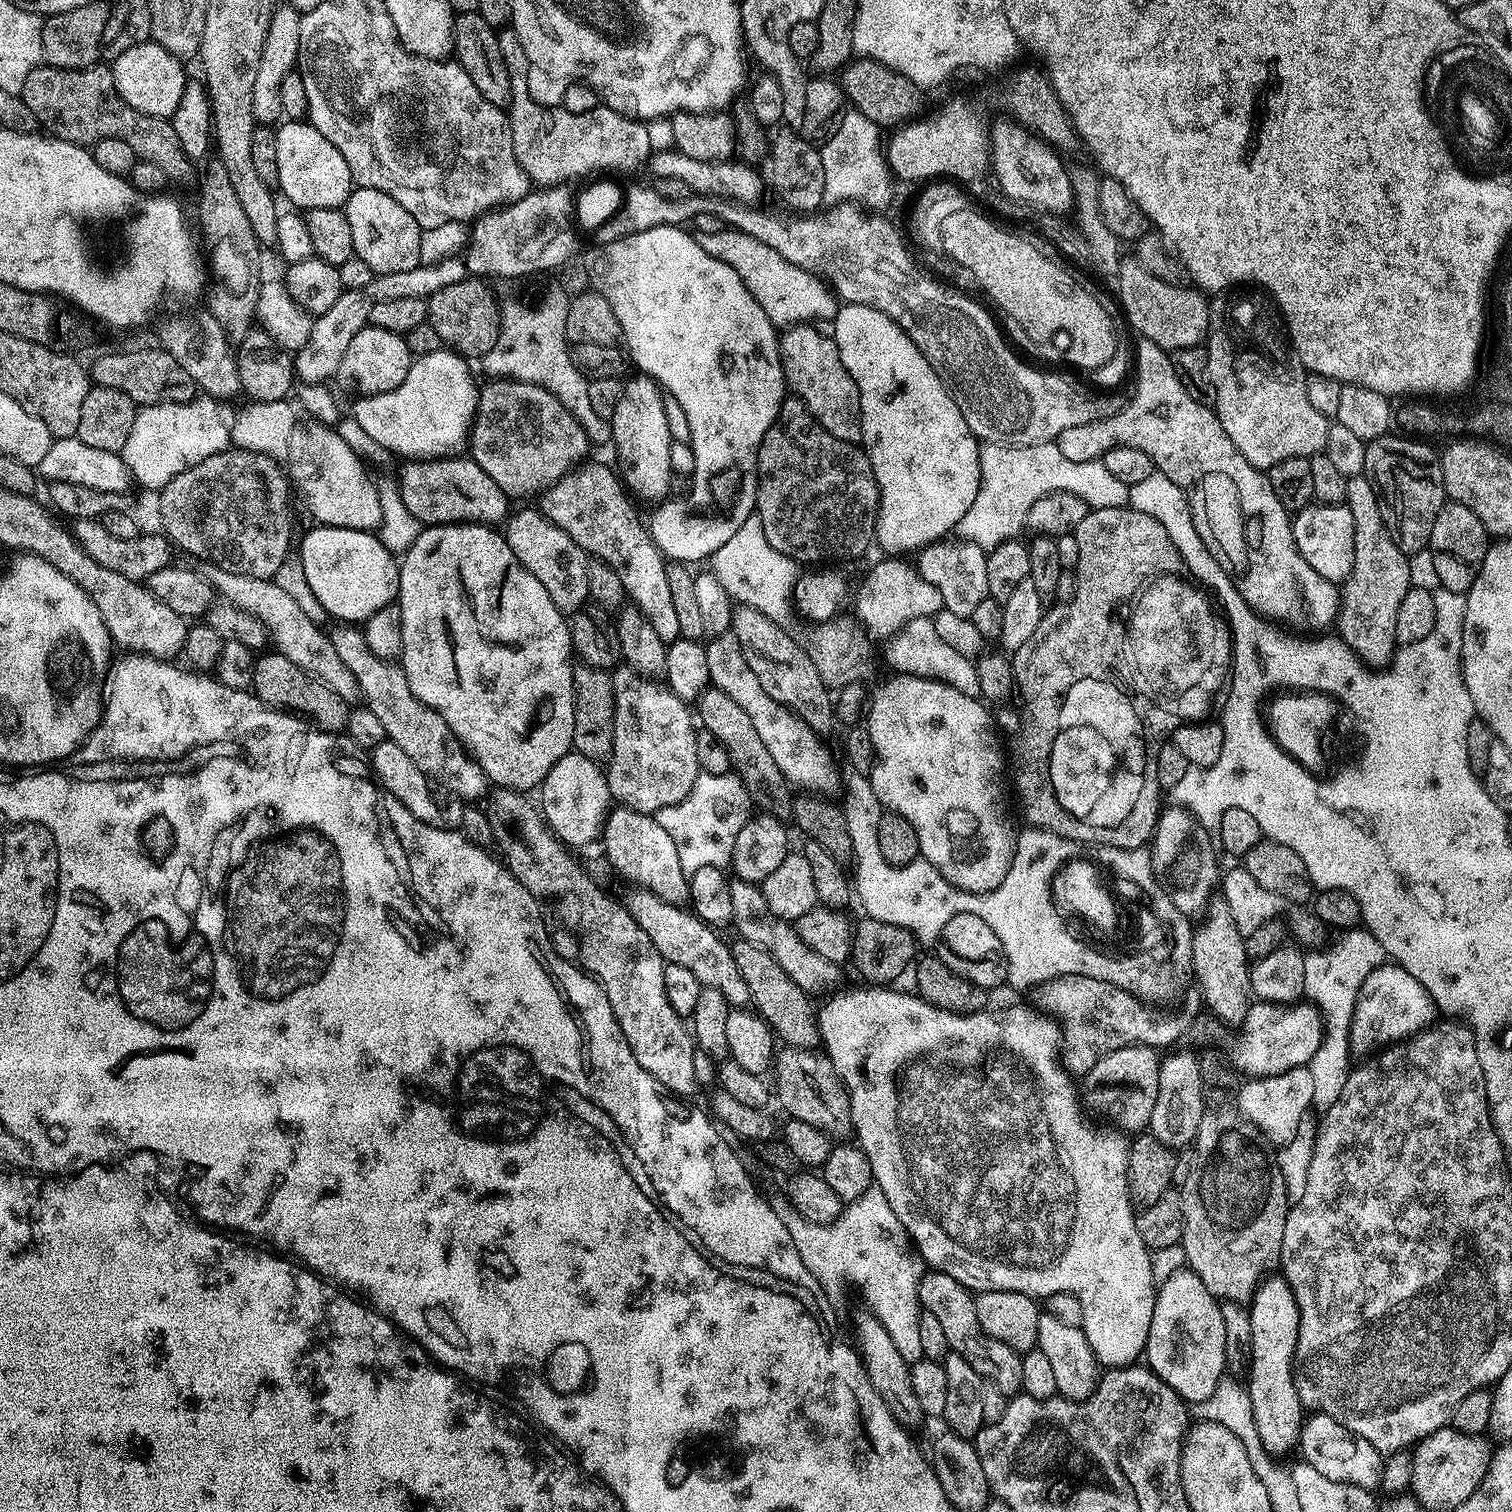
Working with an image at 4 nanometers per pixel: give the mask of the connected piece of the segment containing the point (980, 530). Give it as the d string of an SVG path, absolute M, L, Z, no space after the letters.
M1049 442L1047 444L1027 444L1026 446L1018 446L1017 448L1013 444L984 444L980 450L980 485L978 486L978 494L974 494L974 503L971 504L970 510L966 510L966 514L962 514L962 522L958 522L955 526L954 532L961 541L977 544L982 549L991 550L997 548L1002 542L1019 537L1022 529L1025 527L1024 518L1030 506L1034 506L1034 502L1038 502L1038 498L1042 498L1046 494L1051 492L1069 492L1070 494L1076 494L1082 497L1084 501L1088 504L1089 509L1116 509L1127 507L1129 500L1129 490L1130 486L1124 482L1119 481L1113 473L1111 473L1108 468L1106 468L1103 459L1091 460L1090 462L1074 462L1070 458L1066 458L1062 455L1062 450L1058 450L1058 446L1055 442Z

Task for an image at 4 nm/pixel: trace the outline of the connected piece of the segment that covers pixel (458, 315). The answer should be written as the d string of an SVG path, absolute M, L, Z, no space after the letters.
M465 278L452 286L442 286L442 290L427 299L427 327L436 331L437 338L444 343L441 345L465 358L483 358L498 338L502 308L500 304L496 305L491 290L484 284L487 283L480 278Z

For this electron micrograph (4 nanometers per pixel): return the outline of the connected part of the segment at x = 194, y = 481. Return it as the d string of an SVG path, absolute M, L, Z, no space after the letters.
M229 448L190 466L159 489L161 531L171 543L202 562L271 579L289 555L292 518L288 488L290 492L289 479L277 461L260 453Z

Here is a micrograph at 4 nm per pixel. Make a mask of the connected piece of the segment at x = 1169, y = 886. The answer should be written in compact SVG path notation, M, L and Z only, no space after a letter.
M1179 806L1165 807L1160 813L1156 831L1152 833L1150 855L1156 883L1164 887L1178 910L1185 914L1203 909L1212 894L1212 888L1218 884L1217 849L1213 837L1211 840L1208 836L1211 836L1209 829L1201 826L1185 808Z

